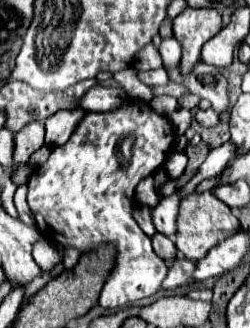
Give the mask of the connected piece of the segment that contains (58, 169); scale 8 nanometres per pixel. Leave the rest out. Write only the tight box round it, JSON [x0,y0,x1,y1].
[27,99,175,309]

